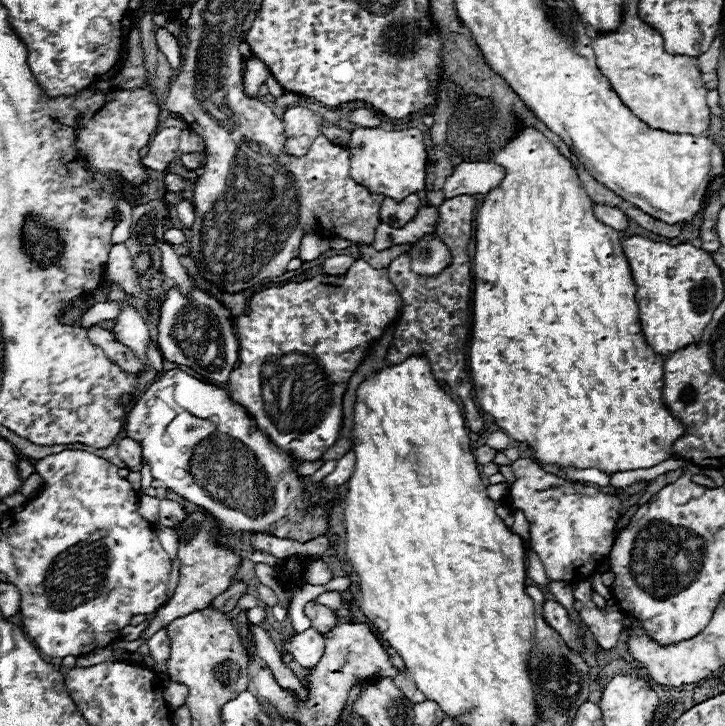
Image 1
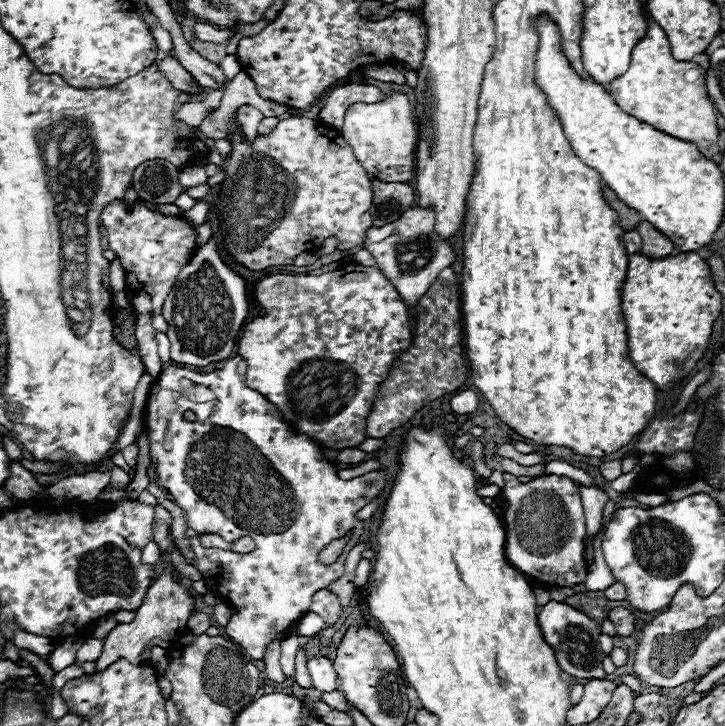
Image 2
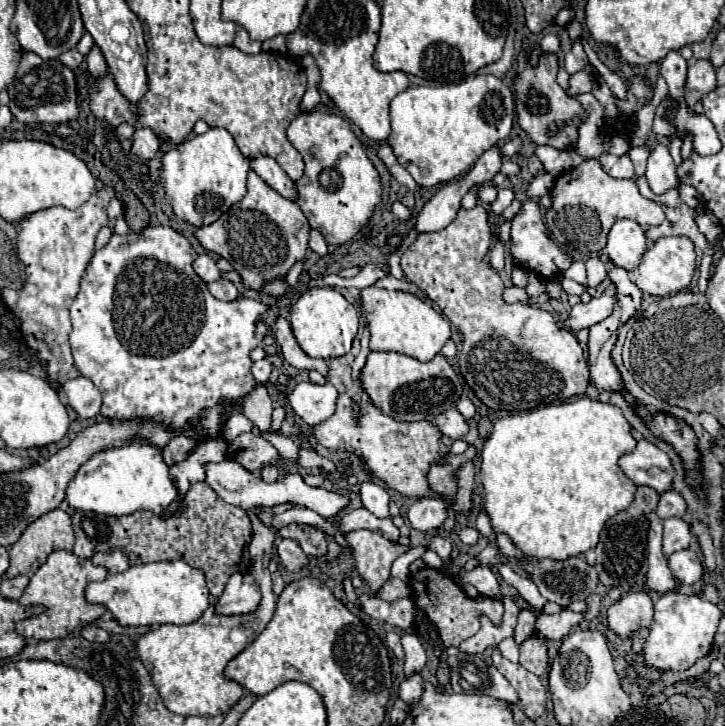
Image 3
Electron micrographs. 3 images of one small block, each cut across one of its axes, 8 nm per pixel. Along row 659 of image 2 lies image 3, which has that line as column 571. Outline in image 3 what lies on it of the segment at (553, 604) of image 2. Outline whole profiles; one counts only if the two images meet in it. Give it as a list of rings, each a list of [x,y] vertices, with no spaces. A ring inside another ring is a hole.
[[[526,556],[522,558],[522,570],[538,586],[540,594],[546,600],[556,602],[560,606],[566,606],[574,600],[586,600],[598,586],[598,572],[584,560],[584,556],[572,556],[566,560],[550,560],[550,558],[538,560],[534,556]]]

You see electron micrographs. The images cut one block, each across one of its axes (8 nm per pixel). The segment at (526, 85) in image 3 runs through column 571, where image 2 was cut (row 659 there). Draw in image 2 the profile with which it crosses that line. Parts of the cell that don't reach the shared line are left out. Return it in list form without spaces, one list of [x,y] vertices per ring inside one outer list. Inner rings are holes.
[[[168,566],[160,578],[148,588],[146,592],[146,598],[142,602],[142,606],[136,610],[136,616],[132,622],[128,624],[118,624],[104,640],[104,648],[102,648],[102,654],[100,658],[96,660],[96,670],[94,674],[98,672],[104,672],[110,664],[118,662],[120,658],[126,658],[128,662],[132,664],[146,664],[150,660],[150,650],[154,646],[160,646],[160,648],[170,648],[174,644],[174,640],[178,640],[182,634],[184,634],[184,628],[186,628],[186,622],[194,610],[194,598],[190,596],[188,588],[186,586],[180,586],[178,580],[174,578],[174,568]]]

